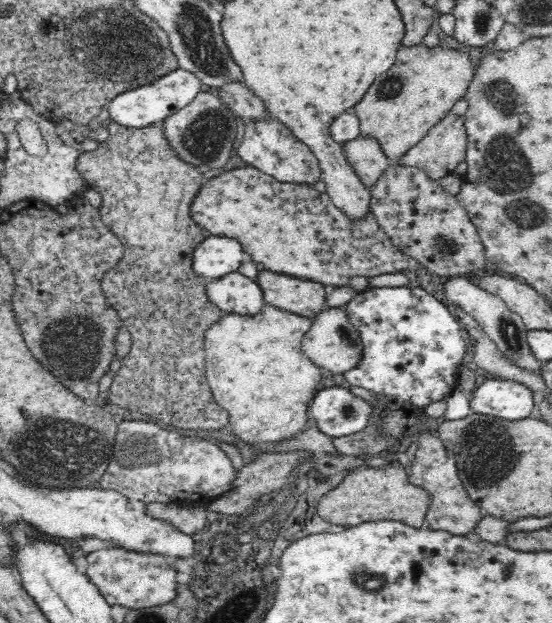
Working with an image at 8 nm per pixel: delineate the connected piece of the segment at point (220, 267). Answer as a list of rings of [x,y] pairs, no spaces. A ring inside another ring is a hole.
[[[226,236],[203,238],[193,253],[192,268],[198,276],[209,281],[218,280],[230,272],[236,272],[244,258],[242,246]]]

